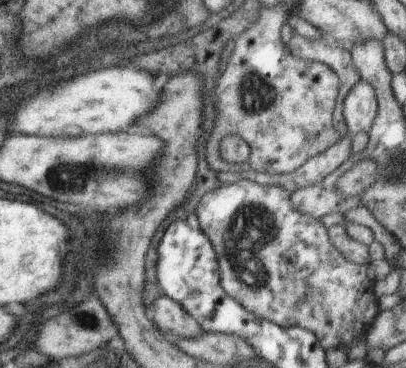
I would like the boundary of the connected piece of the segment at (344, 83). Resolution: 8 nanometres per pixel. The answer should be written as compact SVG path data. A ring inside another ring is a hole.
M292 33L288 42L291 54L301 62L321 63L328 66L339 79L338 97L333 113L334 129L340 135L346 135L348 128L342 113L347 93L358 83L360 76L354 67L349 46L343 46L328 38L309 40ZM293 35L293 36L292 36Z

